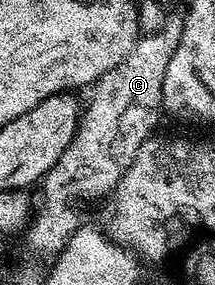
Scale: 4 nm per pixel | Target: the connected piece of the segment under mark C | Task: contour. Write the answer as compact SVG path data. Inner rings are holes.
M169 18L163 23L161 30L148 36L140 35L127 59L122 60L113 70L109 70L109 74L95 81L93 85L95 93L82 109L73 142L69 142L65 154L61 154L61 158L57 158L57 162L43 175L41 187L38 189L39 200L37 196L33 215L25 229L27 248L33 255L54 258L63 251L71 235L81 227L79 212L71 204L77 203L78 200L95 200L103 195L106 197L114 192L117 182L125 174L133 158L137 158L137 150L141 150L143 143L158 129L155 127L159 124L159 112L164 111L162 87L165 70L168 69L169 60L177 50L182 28L182 19Z

